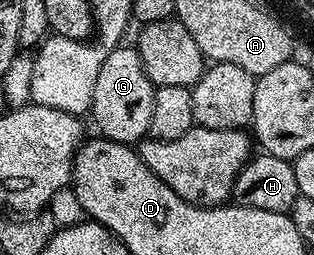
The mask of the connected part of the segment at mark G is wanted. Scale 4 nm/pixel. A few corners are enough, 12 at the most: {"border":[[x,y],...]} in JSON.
{"border":[[136,46],[107,53],[91,116],[100,138],[149,135],[155,88]]}

